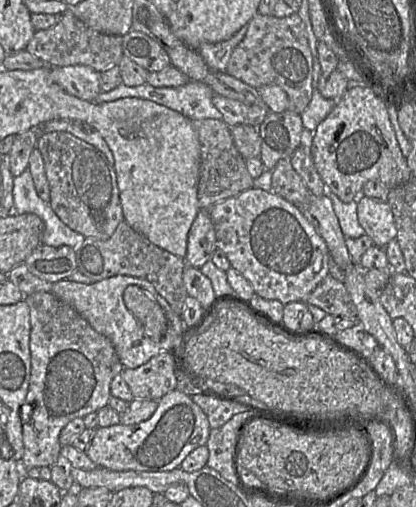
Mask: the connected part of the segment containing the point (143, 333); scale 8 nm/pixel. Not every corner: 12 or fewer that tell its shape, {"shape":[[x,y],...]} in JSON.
{"shape":[[138,277],[91,284],[68,279],[51,293],[72,306],[135,369],[163,352],[124,300],[128,286],[158,294]]}

